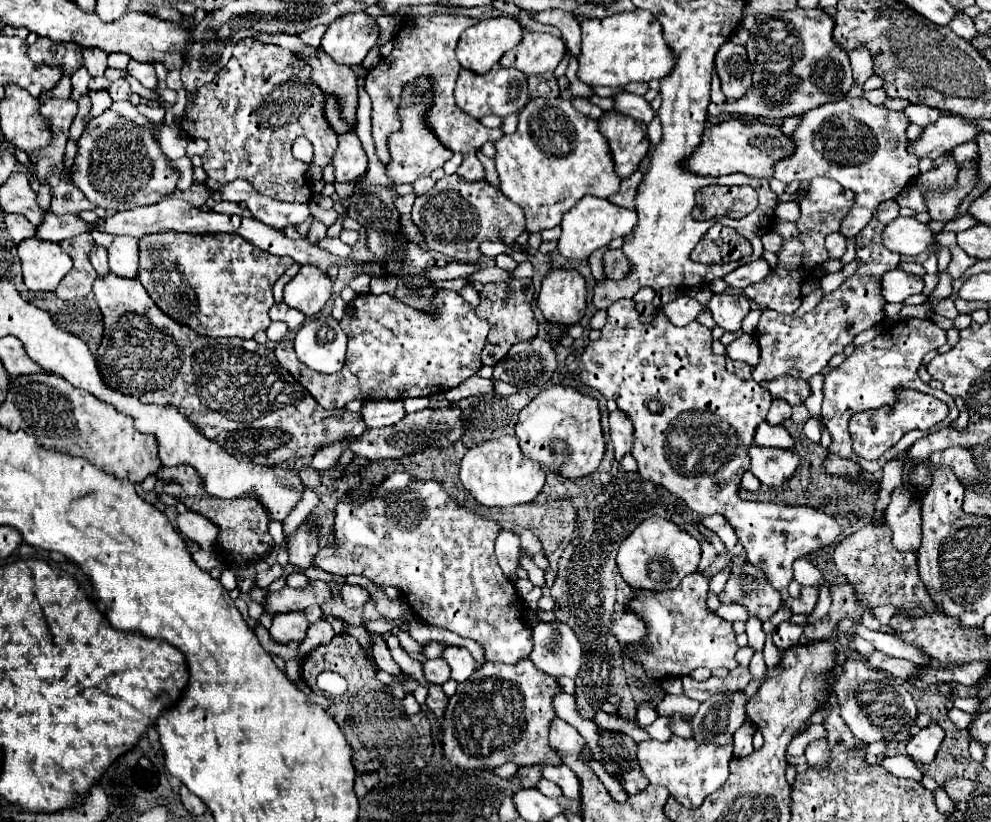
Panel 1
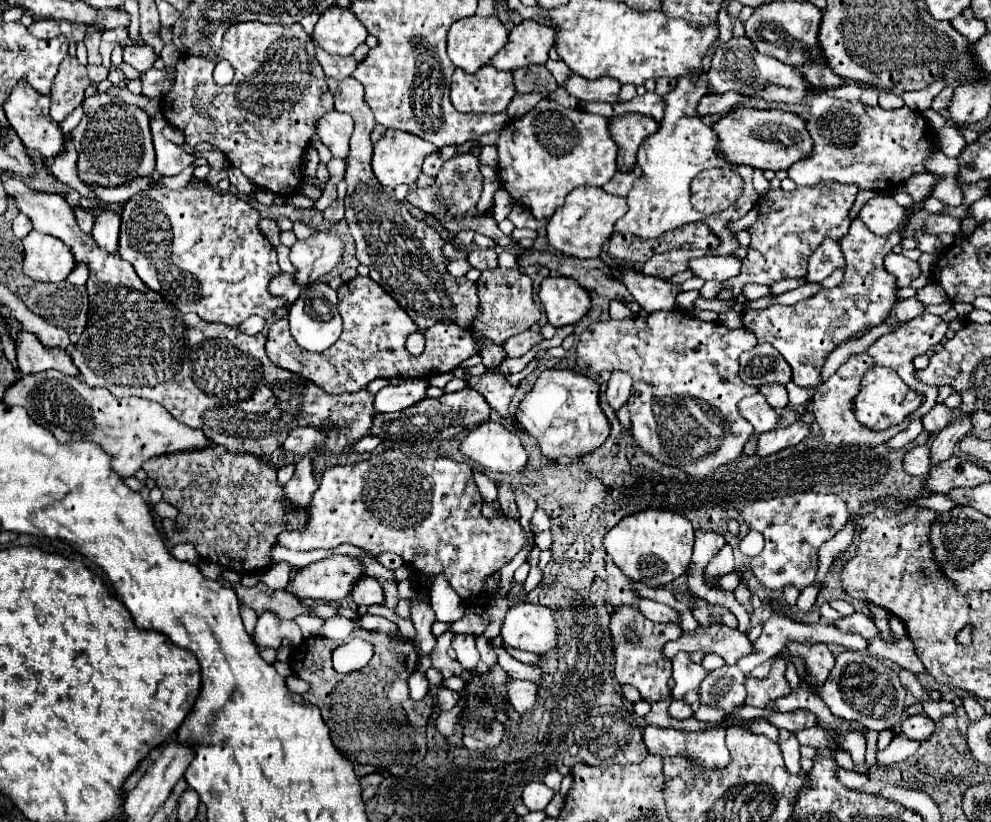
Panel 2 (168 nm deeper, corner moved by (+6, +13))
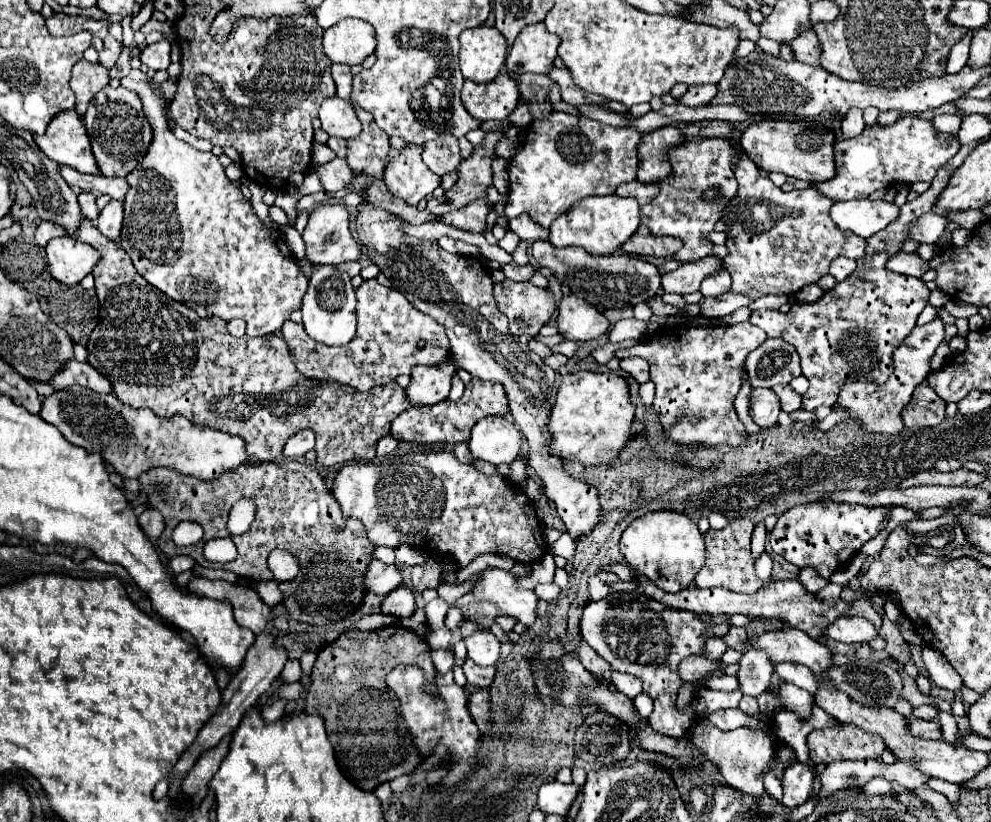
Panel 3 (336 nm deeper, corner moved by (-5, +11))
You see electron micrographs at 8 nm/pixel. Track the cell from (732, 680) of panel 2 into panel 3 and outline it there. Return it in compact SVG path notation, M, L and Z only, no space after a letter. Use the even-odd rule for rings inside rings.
M745 652L741 662L739 662L739 690L745 696L759 696L761 692L767 690L769 680L773 674L773 664L767 660L765 652Z

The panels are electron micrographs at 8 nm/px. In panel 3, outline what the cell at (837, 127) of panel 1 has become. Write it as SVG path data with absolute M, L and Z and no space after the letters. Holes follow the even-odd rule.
M903 116L901 120L897 120L895 124L889 124L889 126L881 126L881 124L867 124L865 128L863 128L863 132L859 134L859 136L853 136L853 138L845 138L841 132L837 132L837 138L835 138L835 162L837 162L837 174L831 178L831 180L827 180L827 182L821 182L821 184L811 184L811 186L815 186L821 194L825 194L825 196L829 196L829 198L835 198L835 200L855 200L855 198L867 198L871 192L875 192L875 190L881 190L881 188L891 188L891 186L897 186L897 184L915 184L915 182L921 182L921 180L925 180L925 182L931 182L933 178L935 178L935 174L937 174L937 170L941 168L941 166L945 166L955 154L957 154L957 150L961 148L961 144L957 142L957 138L953 136L953 134L943 134L943 132L937 132L935 128L933 128L933 122L931 120L923 120L923 118L917 118L917 116Z

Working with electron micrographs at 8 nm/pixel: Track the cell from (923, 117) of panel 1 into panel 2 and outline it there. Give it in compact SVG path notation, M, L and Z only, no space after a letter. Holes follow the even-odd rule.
M944 88L936 98L934 98L934 102L932 102L932 108L936 110L936 112L944 112L946 114L946 108L948 108L948 104L950 104L950 100L952 100L952 94L954 94L954 88Z

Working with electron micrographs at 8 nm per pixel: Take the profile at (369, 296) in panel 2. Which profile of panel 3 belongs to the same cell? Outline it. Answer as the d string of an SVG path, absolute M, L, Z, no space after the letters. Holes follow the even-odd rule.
M367 280L357 288L357 334L347 346L323 346L305 334L303 324L291 320L283 324L281 332L293 362L303 376L347 384L359 392L389 384L401 374L411 374L417 364L437 366L449 360L445 328L427 314L415 310L401 292L381 286L377 280ZM419 340L425 340L423 348L417 346Z

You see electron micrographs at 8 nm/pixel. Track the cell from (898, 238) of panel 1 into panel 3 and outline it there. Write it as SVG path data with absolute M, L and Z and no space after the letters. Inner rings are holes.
M869 198L835 202L831 208L831 218L841 230L851 230L861 238L869 238L899 218L899 206Z

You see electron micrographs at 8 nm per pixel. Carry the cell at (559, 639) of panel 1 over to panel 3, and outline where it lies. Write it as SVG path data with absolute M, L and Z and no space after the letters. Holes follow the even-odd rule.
M487 568L481 574L481 580L475 584L475 588L461 596L457 604L469 604L469 602L495 602L503 614L513 616L519 624L531 626L537 620L539 612L539 598L533 590L517 590L513 584L515 576L511 572L499 570L499 568Z

